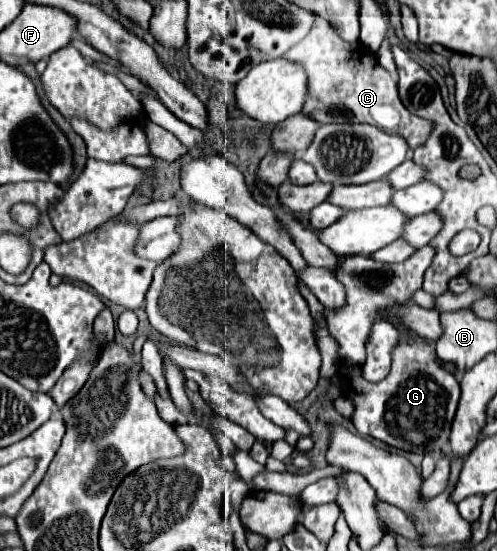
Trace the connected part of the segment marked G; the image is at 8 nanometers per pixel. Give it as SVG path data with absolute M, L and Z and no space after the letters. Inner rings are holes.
M432 246L420 248L408 262L402 264L382 264L372 256L344 256L336 268L336 278L346 288L346 304L338 310L330 310L326 316L328 330L338 342L338 376L342 384L342 396L350 398L354 404L352 424L362 436L372 436L386 442L388 446L428 454L438 452L448 446L450 424L456 414L460 400L460 384L454 374L444 370L438 362L436 350L428 338L400 326L398 316L390 316L394 306L410 304L412 294L420 290L422 276L432 264L436 250ZM376 322L390 322L402 334L400 342L392 350L392 370L378 382L366 382L362 378L362 366L366 360L366 342L372 326Z

